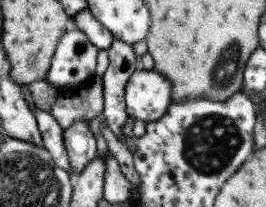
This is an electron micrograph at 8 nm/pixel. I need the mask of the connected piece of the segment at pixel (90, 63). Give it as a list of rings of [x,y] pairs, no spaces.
[[[74,27],[69,29],[60,40],[45,81],[62,93],[87,88],[97,76],[99,53],[98,45],[85,32]]]

